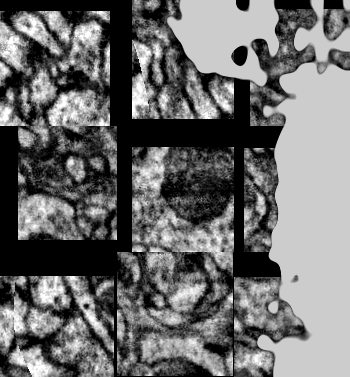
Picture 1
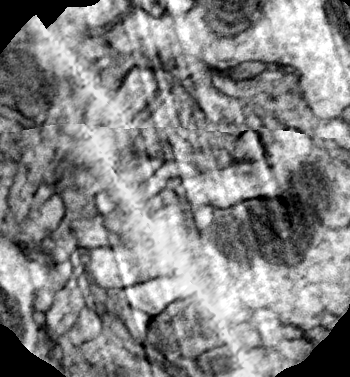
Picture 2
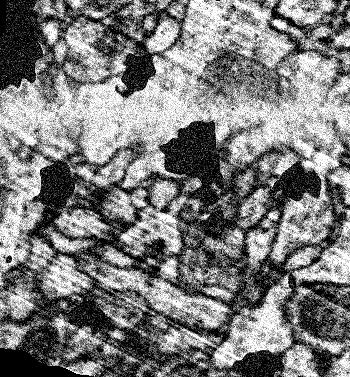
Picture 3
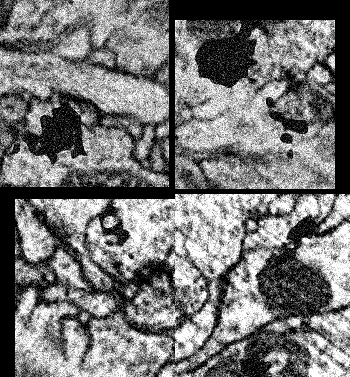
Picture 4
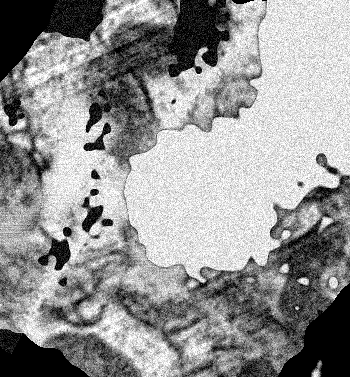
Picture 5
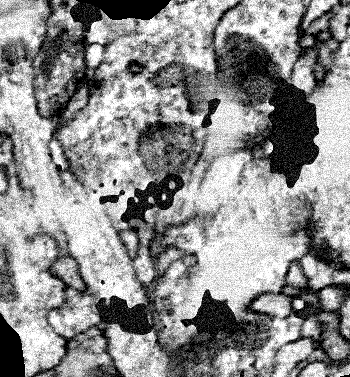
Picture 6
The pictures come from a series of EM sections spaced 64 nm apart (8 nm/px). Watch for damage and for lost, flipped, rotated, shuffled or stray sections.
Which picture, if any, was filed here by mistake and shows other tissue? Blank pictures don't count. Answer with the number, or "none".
none

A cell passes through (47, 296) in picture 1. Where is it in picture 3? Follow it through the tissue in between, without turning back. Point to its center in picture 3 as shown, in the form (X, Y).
(61, 279)

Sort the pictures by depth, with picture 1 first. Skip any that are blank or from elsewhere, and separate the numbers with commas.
1, 3, 2, 5, 4, 6

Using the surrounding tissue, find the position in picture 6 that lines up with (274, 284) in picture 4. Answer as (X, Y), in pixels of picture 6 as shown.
(252, 87)

